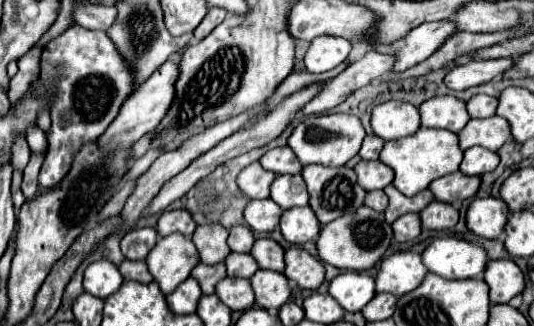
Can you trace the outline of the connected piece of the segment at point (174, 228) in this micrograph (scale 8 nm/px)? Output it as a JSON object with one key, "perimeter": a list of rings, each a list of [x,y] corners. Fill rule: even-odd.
{"perimeter":[[[186,209],[164,211],[158,219],[156,231],[160,237],[166,237],[170,233],[182,233],[182,235],[190,237],[196,231],[196,221],[192,219],[192,213]]]}

